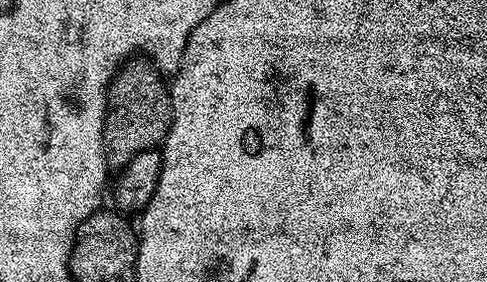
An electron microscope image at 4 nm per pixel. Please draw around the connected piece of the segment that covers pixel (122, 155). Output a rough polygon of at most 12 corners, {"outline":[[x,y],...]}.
{"outline":[[147,57],[108,86],[104,161],[123,170],[170,132],[172,95]]}

